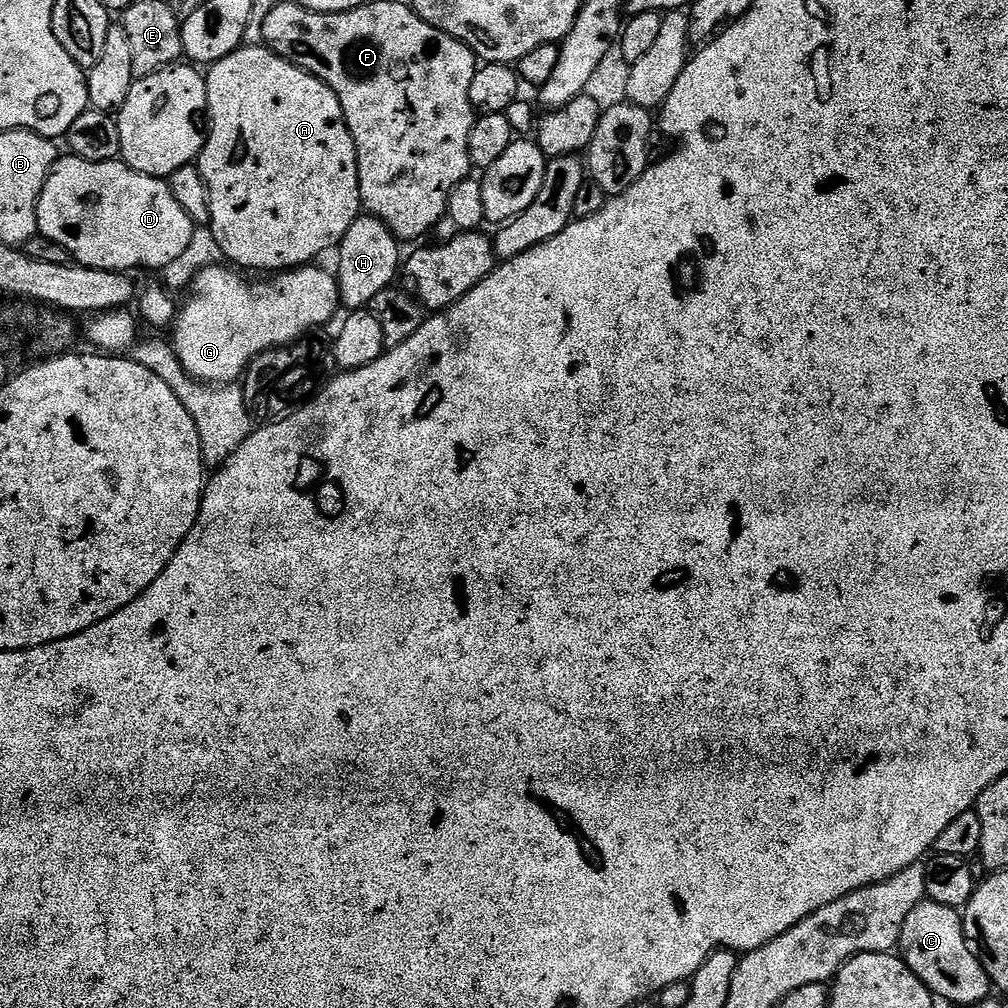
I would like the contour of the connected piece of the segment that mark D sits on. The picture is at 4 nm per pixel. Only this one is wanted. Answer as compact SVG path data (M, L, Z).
M71 154L61 155L46 178L46 186L38 198L36 213L38 214L39 235L65 248L72 255L73 261L85 268L106 268L109 272L123 272L125 274L131 273L133 271L131 268L168 268L175 260L182 259L192 244L192 231L194 231L192 219L190 214L186 214L186 210L182 210L182 206L178 206L178 201L174 198L167 179L142 174L138 170L134 170L129 164L125 164L120 158L106 162L90 162Z

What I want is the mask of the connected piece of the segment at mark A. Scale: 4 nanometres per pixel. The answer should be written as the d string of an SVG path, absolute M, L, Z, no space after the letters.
M241 46L235 52L231 52L226 58L211 65L207 69L208 82L208 114L210 127L206 132L204 149L200 151L198 167L204 184L208 188L208 214L210 217L210 229L220 252L225 256L229 265L240 270L253 268L256 274L279 274L285 270L291 270L313 263L315 256L323 254L327 248L335 249L340 239L350 230L350 226L361 215L360 183L358 182L358 158L354 138L346 126L346 118L342 114L342 106L330 90L328 84L323 84L317 76L310 75L289 60L283 60L276 56L267 46Z

